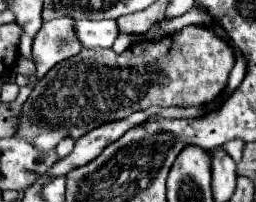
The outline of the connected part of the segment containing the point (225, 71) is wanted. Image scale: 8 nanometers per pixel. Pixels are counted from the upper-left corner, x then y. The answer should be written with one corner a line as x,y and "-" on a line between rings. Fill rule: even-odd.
188,25
188,27
184,27
182,31
178,31
178,33
174,33
174,35
168,35
168,37
164,37
164,39
160,39
160,41
134,43
134,45
132,45
130,49
126,49
122,55
116,55
112,49
82,49
76,57
70,57
70,59
58,63
54,69
48,71
48,75
44,75
44,79
40,79
40,81
36,83
36,87
32,89
32,93
30,93
30,97
28,97
28,101
26,101
26,105
22,107
20,129
18,129
16,137
26,139
26,141
32,143
34,147
46,151
46,149
54,149
54,147
56,147
62,139
66,139
66,137
72,137
72,139
76,141
76,139
80,139
82,135
86,135
88,131
92,131
92,129
96,129
96,127
100,127
100,125
104,125
104,123
126,119
130,111
144,111
144,109
148,109
148,107
152,107
152,105
160,105
160,107
200,107
200,105
206,105
206,103
214,101
214,99
224,91
224,87
228,85
228,75
230,75
232,67
234,67
234,51
232,51
232,47
230,47
226,41
222,41
220,37
216,37
216,35
212,33
212,29
206,29
206,27
200,27
200,25

